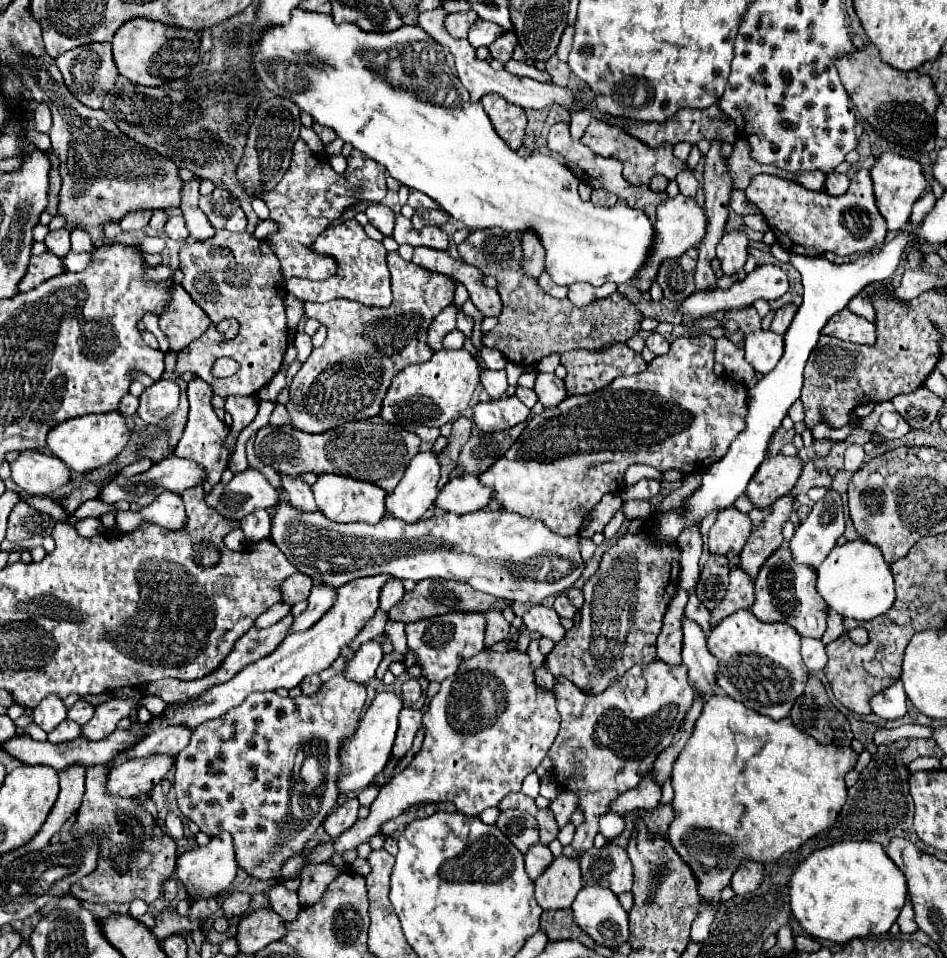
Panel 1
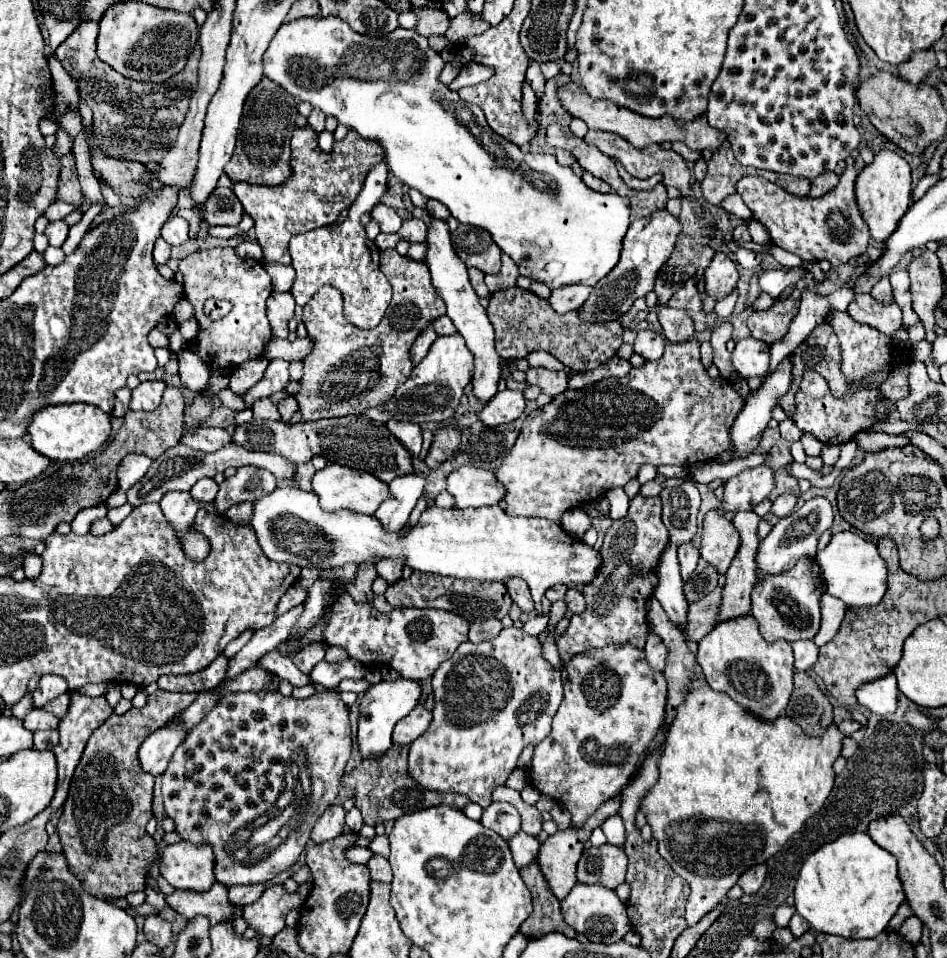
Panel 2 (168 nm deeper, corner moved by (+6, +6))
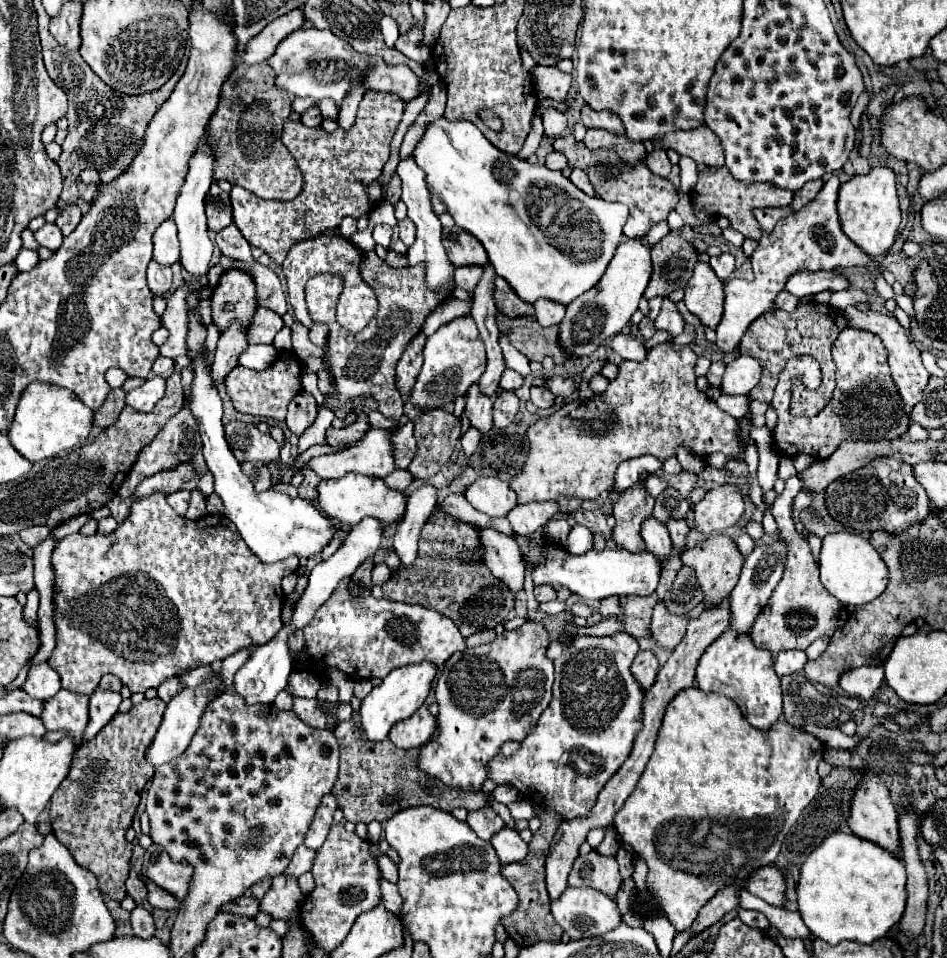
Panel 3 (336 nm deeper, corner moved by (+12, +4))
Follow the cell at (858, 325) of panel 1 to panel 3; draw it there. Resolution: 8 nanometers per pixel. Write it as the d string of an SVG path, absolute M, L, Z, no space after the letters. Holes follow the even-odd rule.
M844 328L832 344L832 356L836 362L836 392L830 404L818 416L834 416L834 420L816 420L816 416L808 418L790 414L792 380L798 378L808 390L816 390L821 383L821 371L818 362L808 356L788 360L788 364L784 366L771 402L778 414L778 424L772 440L778 452L784 452L784 442L788 442L798 452L824 460L844 440L892 440L900 438L906 432L908 412L902 408L902 400L898 400L898 392L894 388L894 382L890 380L888 350L884 348L882 340L866 330Z

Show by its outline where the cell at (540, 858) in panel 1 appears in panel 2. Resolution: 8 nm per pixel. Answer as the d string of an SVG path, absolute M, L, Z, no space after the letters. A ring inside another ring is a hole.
M516 832L516 836L512 840L508 840L508 846L512 850L512 858L514 858L516 866L524 868L536 858L540 842L536 838L524 834L524 832Z

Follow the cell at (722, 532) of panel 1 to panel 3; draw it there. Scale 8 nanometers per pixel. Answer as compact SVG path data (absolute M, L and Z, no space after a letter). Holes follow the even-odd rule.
M716 534L716 536L710 536L710 538L698 542L696 548L686 550L682 554L682 562L696 570L696 578L698 578L702 590L704 590L706 606L712 606L712 604L718 604L722 598L726 598L732 592L732 588L738 582L738 576L742 572L744 556L740 554L736 542L730 536Z

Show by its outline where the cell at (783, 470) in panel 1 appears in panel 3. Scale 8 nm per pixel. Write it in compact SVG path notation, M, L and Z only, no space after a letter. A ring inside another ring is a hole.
M722 484L710 490L694 508L694 530L716 534L734 526L744 514L744 502L746 498L736 484Z

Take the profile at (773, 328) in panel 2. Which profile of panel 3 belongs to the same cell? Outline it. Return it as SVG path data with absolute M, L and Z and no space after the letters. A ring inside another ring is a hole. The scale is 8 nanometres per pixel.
M816 302L798 304L794 312L774 310L774 312L764 312L762 316L758 316L748 326L746 334L740 340L740 352L760 360L760 364L762 364L762 380L756 388L752 388L750 398L770 404L782 366L790 358L812 356L814 360L820 362L822 384L820 384L818 390L810 391L803 386L801 380L794 380L791 413L793 416L813 417L817 415L832 400L832 392L834 392L836 386L836 366L832 356L830 356L830 346L832 346L840 332L838 326L844 326L844 314L838 310L838 316L836 316L834 306L830 306L830 304L820 304L818 306ZM836 318L838 318L838 322L836 322Z

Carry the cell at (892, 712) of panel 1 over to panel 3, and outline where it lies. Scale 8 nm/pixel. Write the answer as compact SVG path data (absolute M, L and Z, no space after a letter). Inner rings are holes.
M856 668L854 672L846 672L840 680L840 688L846 692L846 696L860 698L860 700L872 700L874 694L880 690L884 682L884 668Z

